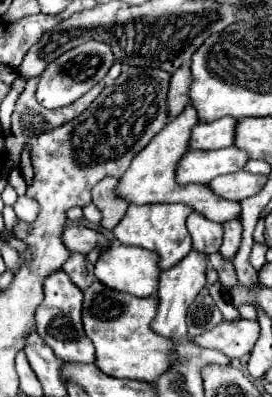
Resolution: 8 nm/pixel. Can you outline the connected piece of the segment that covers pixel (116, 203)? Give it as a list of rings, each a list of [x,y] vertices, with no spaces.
[[[105,178],[91,192],[93,194],[93,204],[103,214],[101,226],[105,230],[113,230],[121,222],[121,218],[125,216],[125,210],[129,206],[127,202],[123,202],[121,198],[115,196],[115,184],[117,184],[117,178]]]

